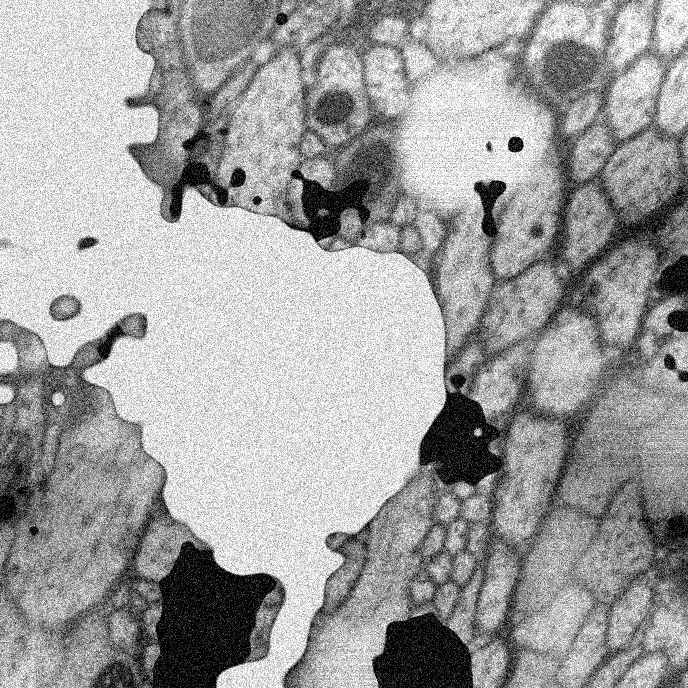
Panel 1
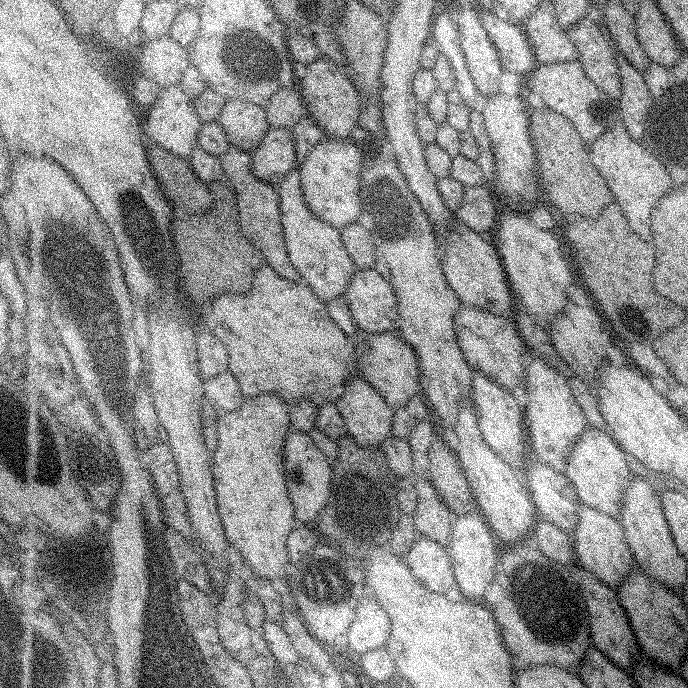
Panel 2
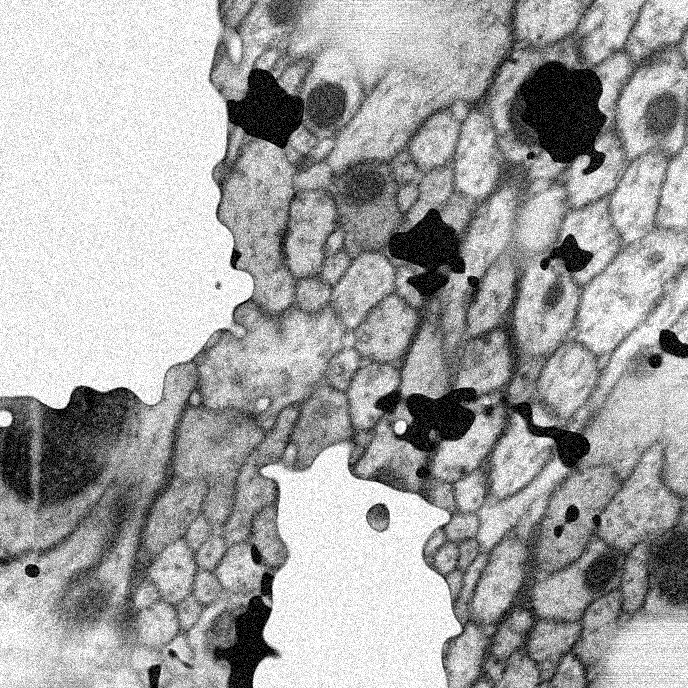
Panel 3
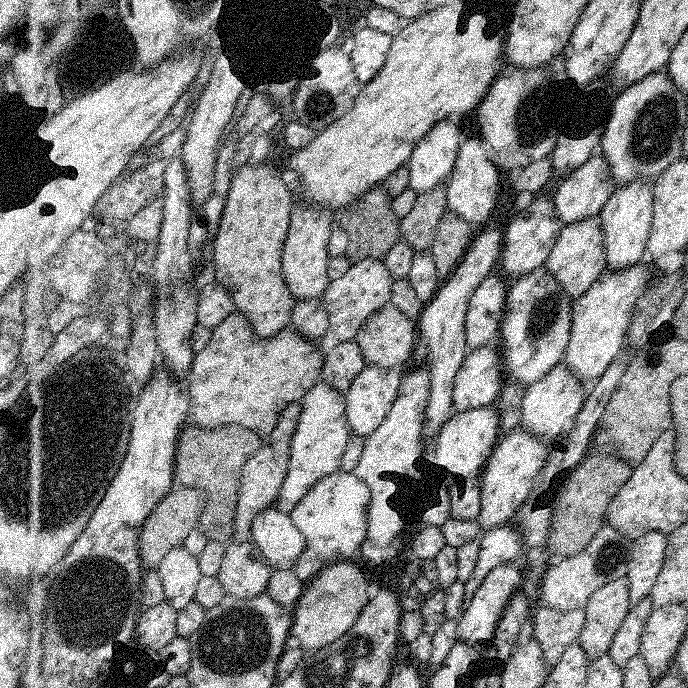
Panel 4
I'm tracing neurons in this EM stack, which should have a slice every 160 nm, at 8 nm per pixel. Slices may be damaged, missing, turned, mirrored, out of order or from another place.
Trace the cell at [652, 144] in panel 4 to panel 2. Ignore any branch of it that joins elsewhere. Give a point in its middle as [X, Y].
[662, 621]

